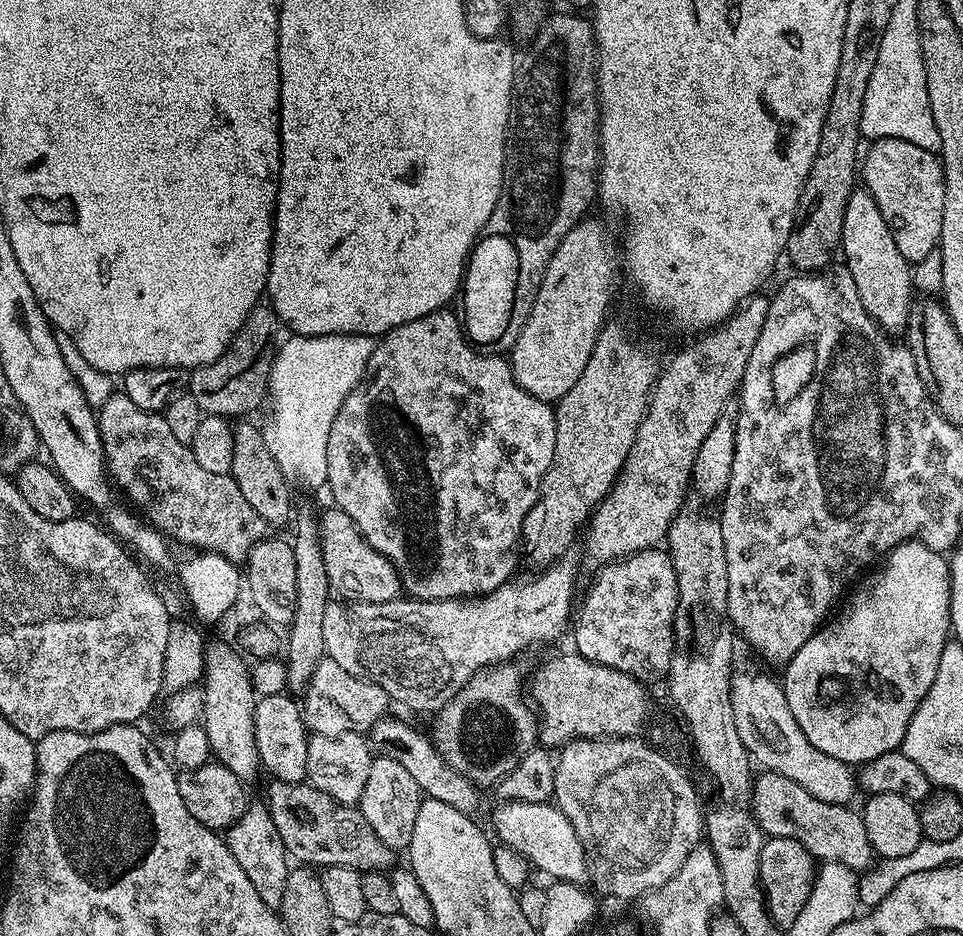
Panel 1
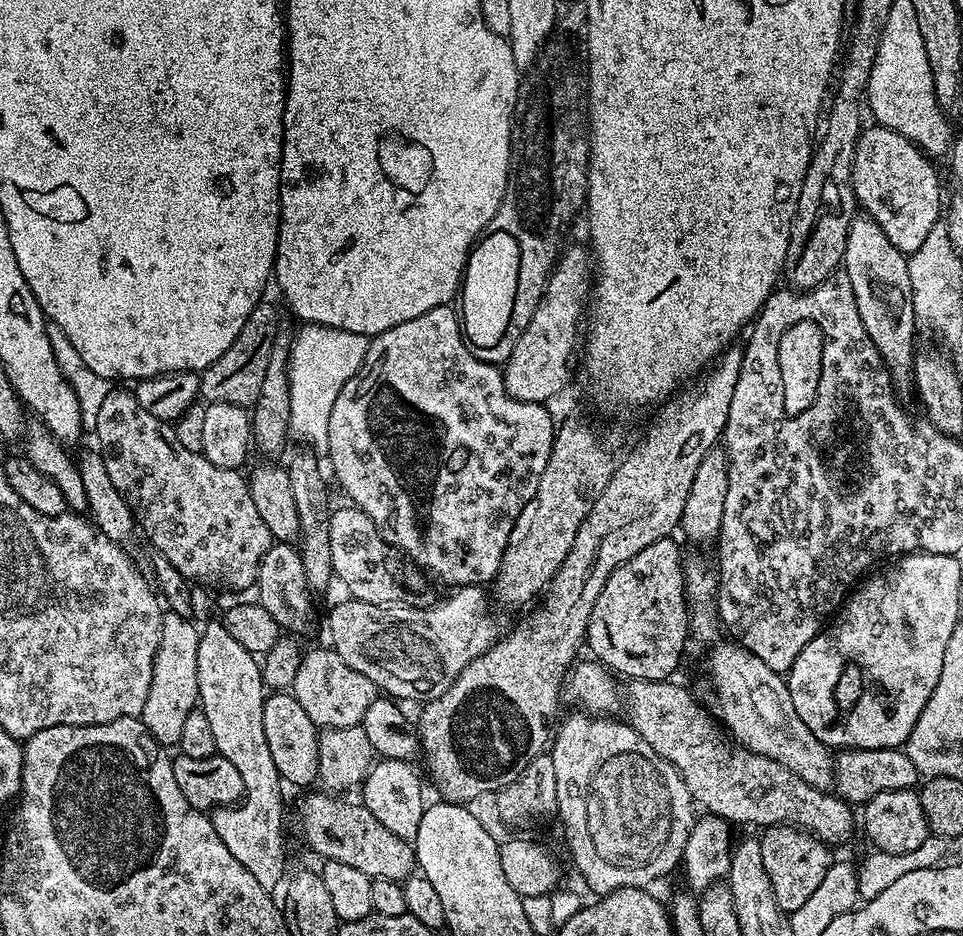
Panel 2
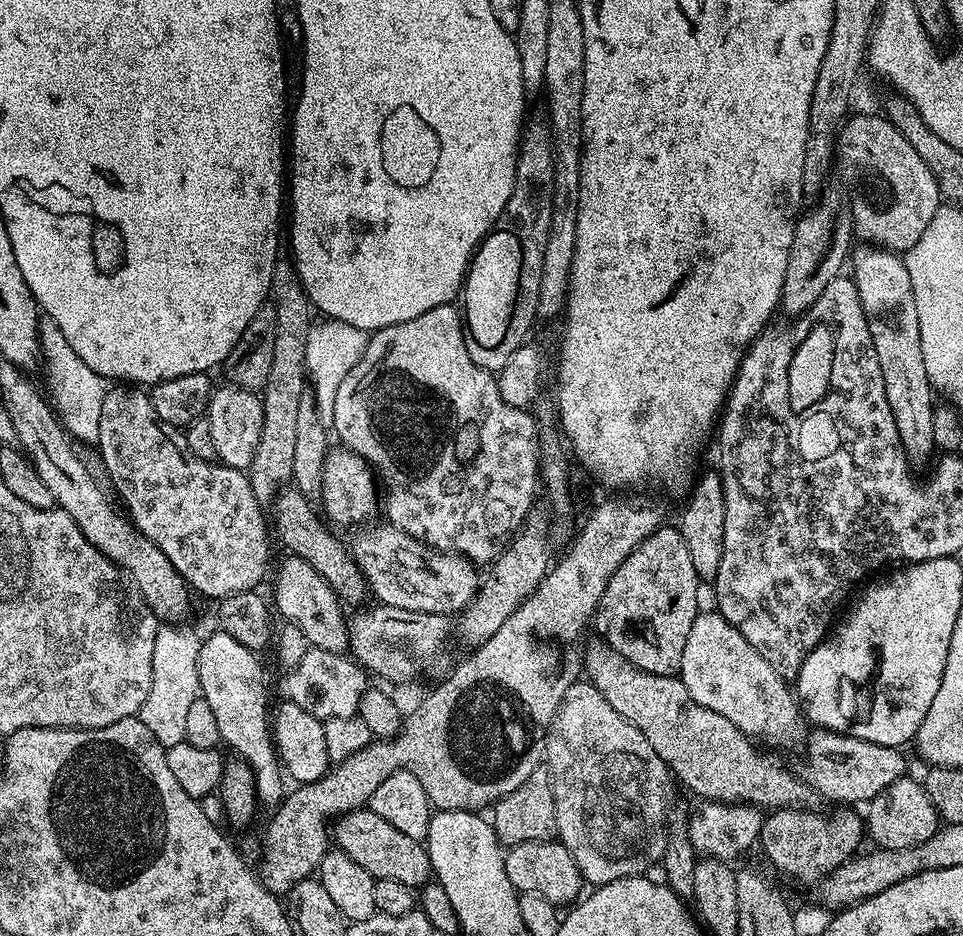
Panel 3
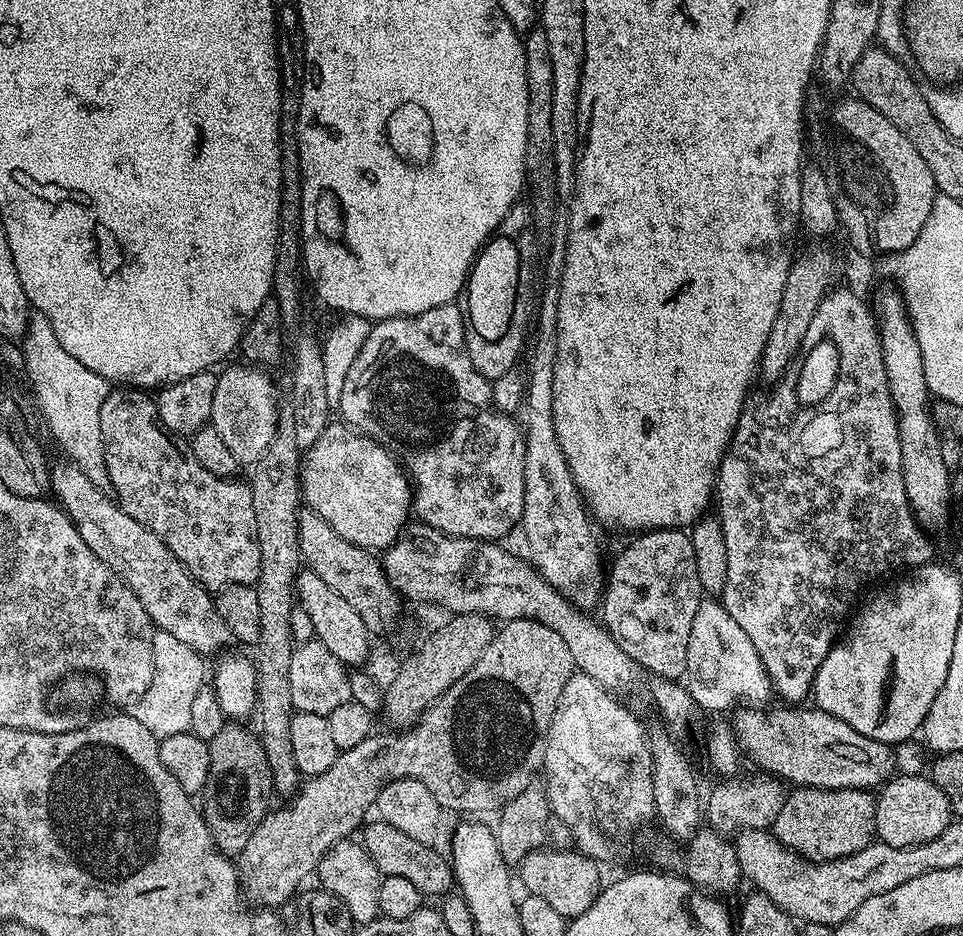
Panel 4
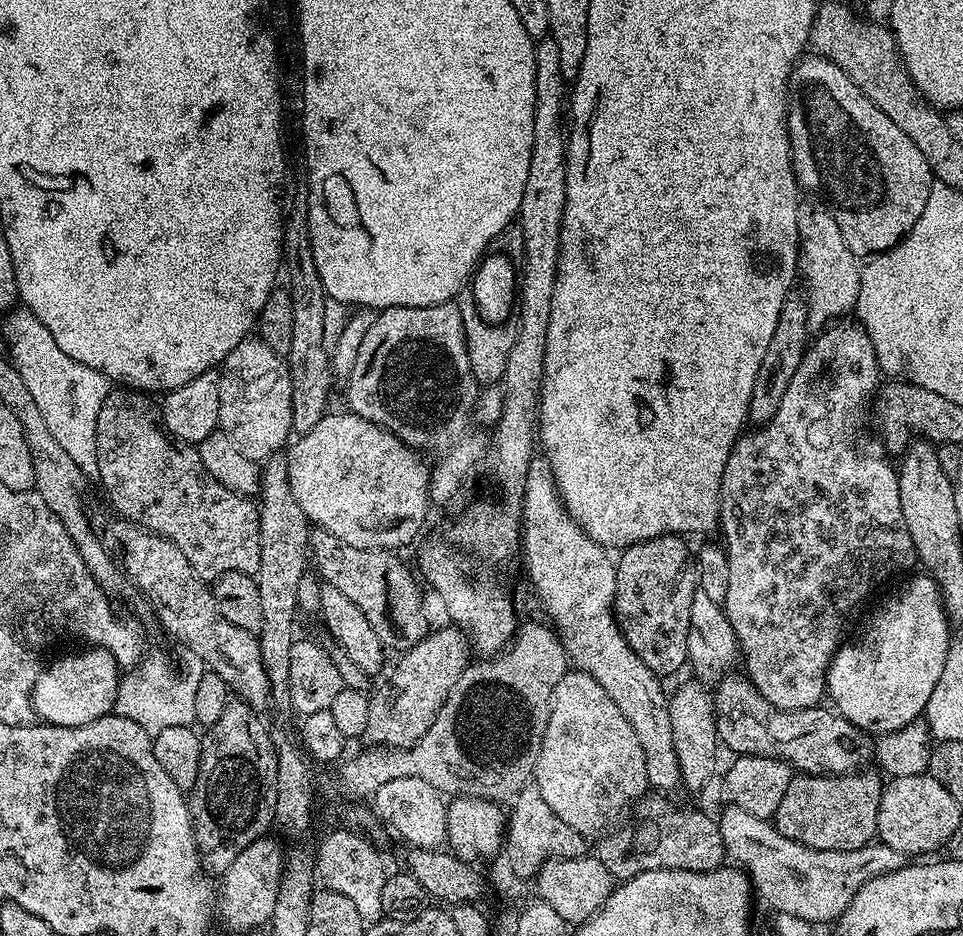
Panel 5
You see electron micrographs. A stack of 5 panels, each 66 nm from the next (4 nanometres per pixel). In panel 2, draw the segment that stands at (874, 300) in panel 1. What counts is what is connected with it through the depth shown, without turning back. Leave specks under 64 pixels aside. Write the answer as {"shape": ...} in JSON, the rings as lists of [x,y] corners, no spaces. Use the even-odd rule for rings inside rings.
{"shape":[[[857,214],[850,222],[842,271],[850,278],[854,302],[858,302],[858,318],[862,318],[866,334],[870,334],[874,346],[884,359],[893,385],[901,393],[911,393],[914,388],[914,365],[918,351],[918,321],[910,286],[908,256],[900,252],[898,246],[894,246],[894,242],[886,238],[886,234],[882,234],[882,226],[878,226],[874,218]]]}

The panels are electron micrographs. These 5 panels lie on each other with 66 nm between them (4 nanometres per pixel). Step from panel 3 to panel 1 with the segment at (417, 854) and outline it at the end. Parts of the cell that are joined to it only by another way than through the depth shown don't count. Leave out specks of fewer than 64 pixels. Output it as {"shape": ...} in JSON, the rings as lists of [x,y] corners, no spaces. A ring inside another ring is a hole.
{"shape":[[[281,780],[269,783],[266,807],[274,825],[278,828],[285,850],[293,861],[304,866],[350,866],[365,872],[379,872],[393,867],[393,849],[386,846],[370,830],[370,822],[361,814],[359,807],[340,804],[330,794],[313,788],[307,782],[291,784]]]}

